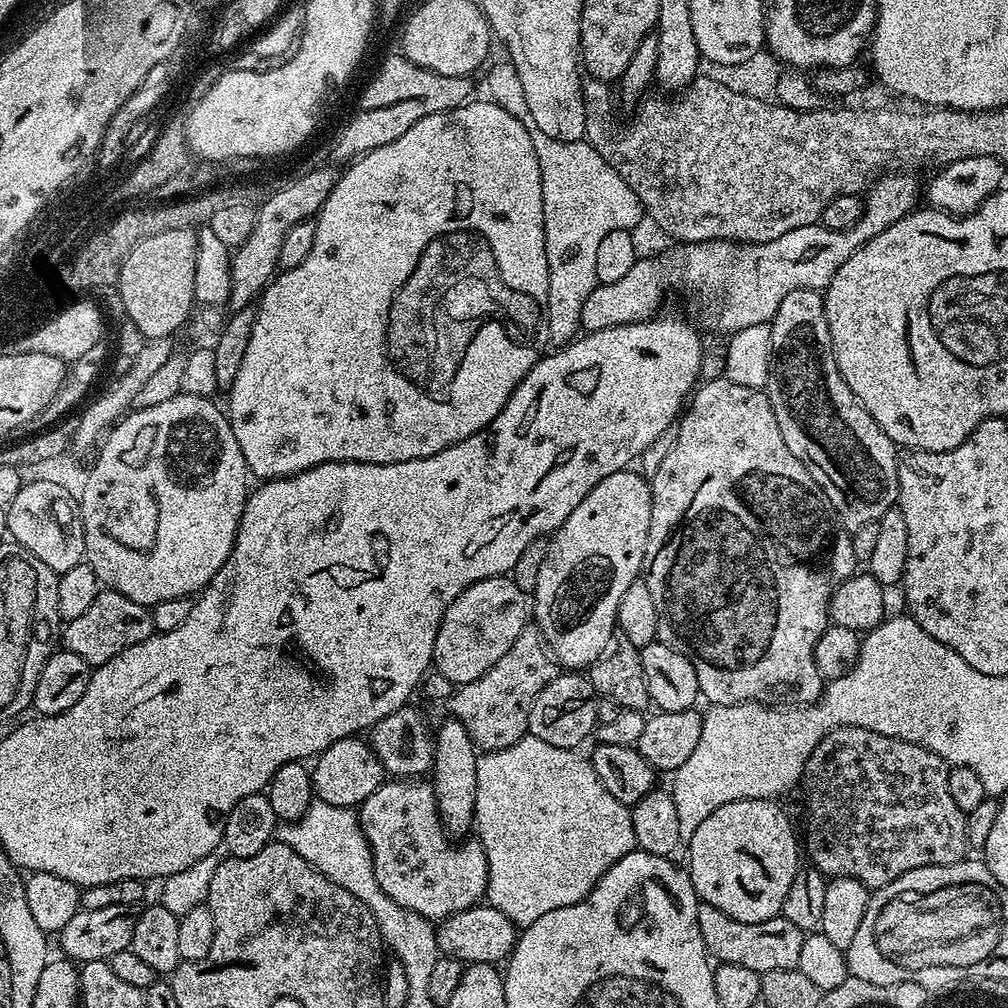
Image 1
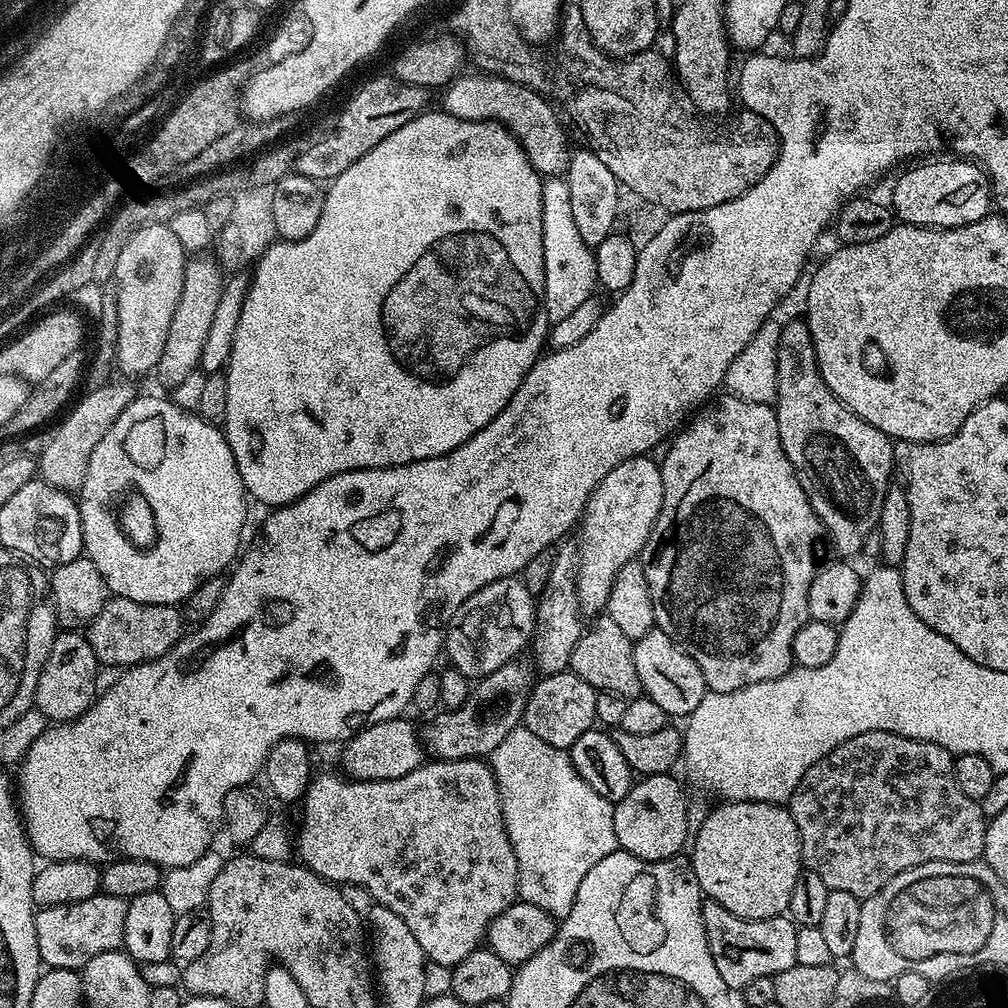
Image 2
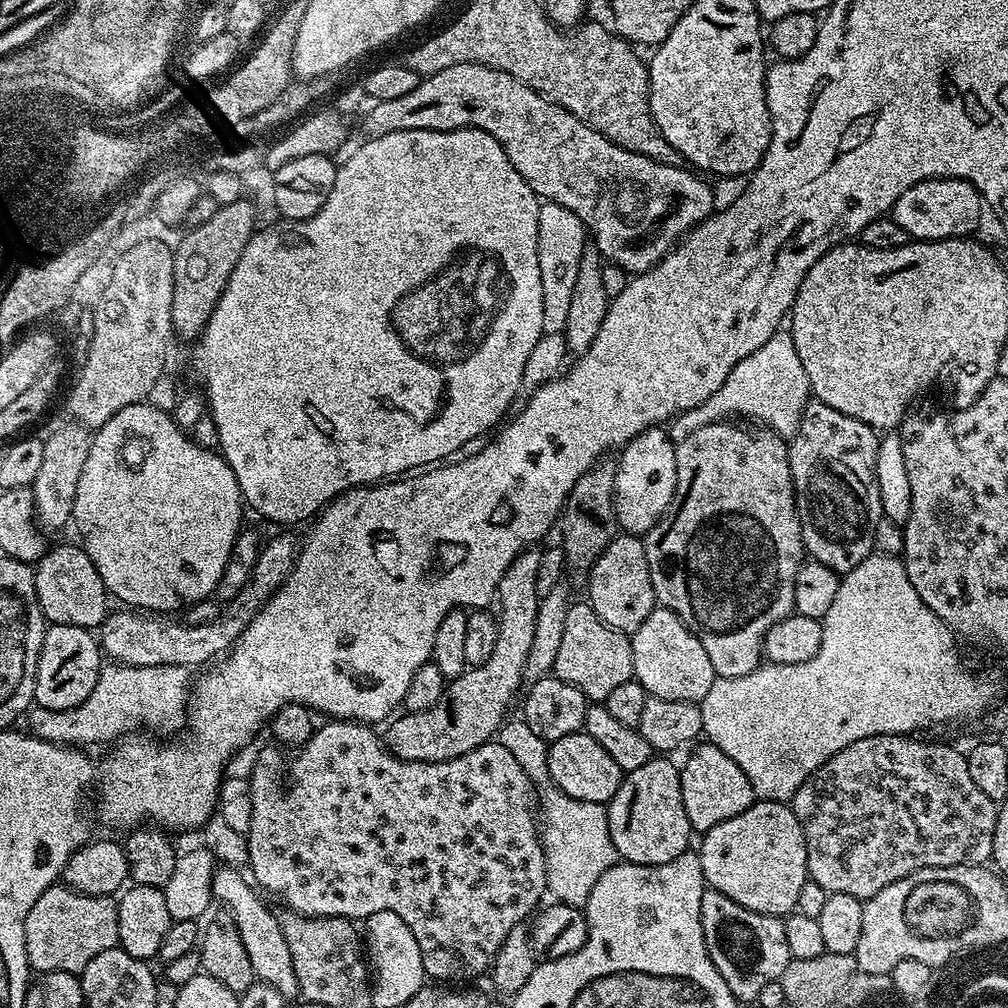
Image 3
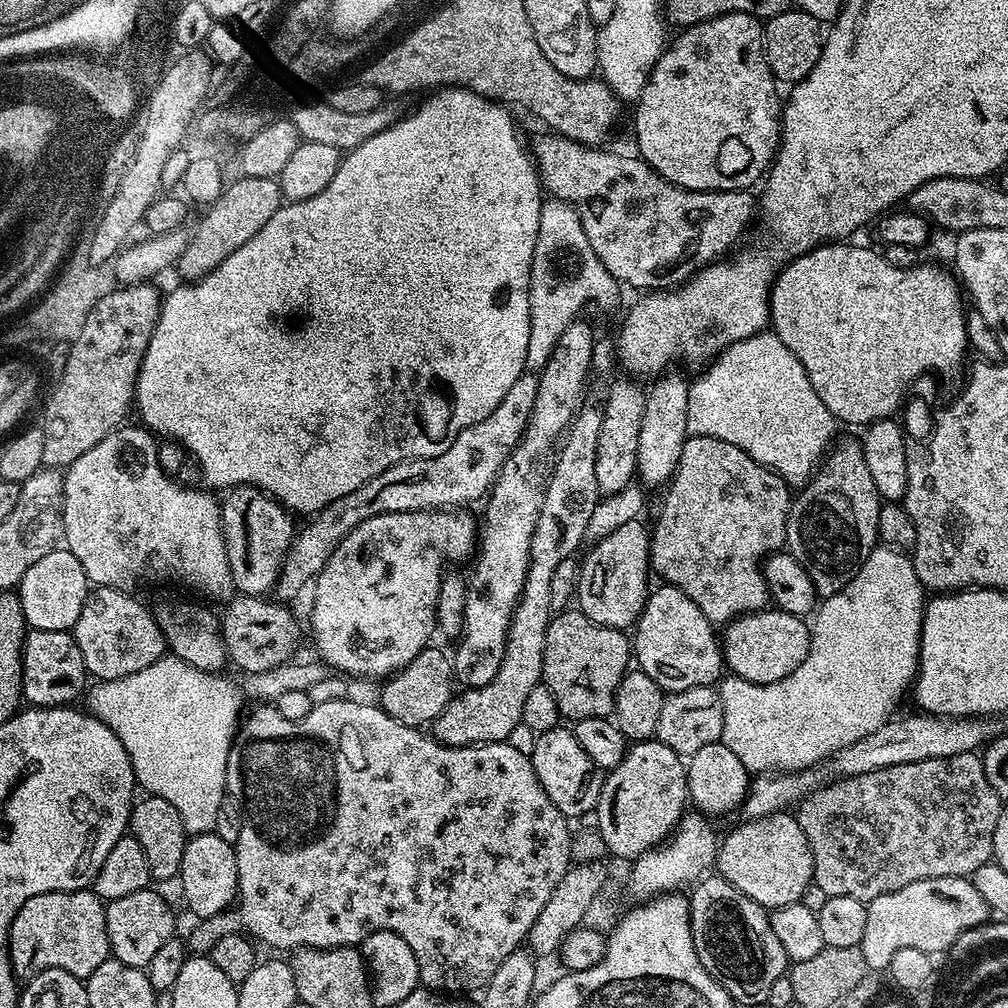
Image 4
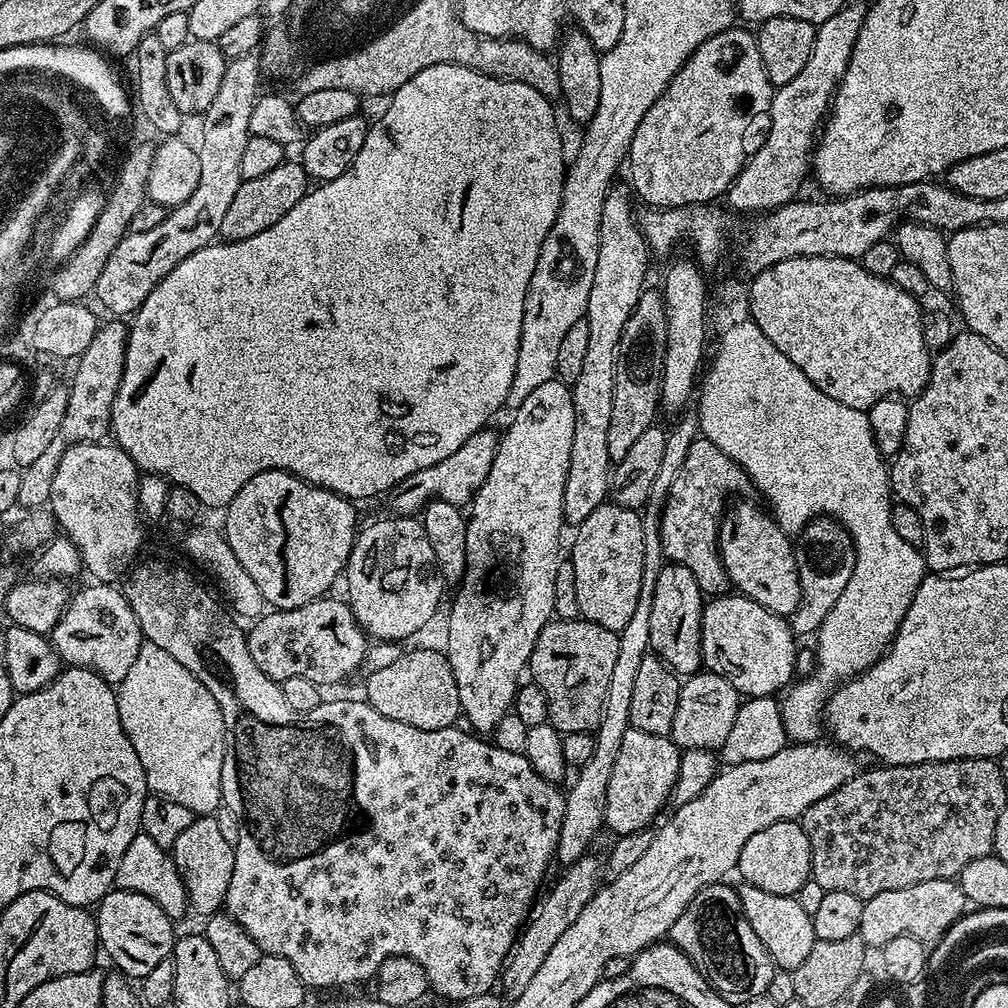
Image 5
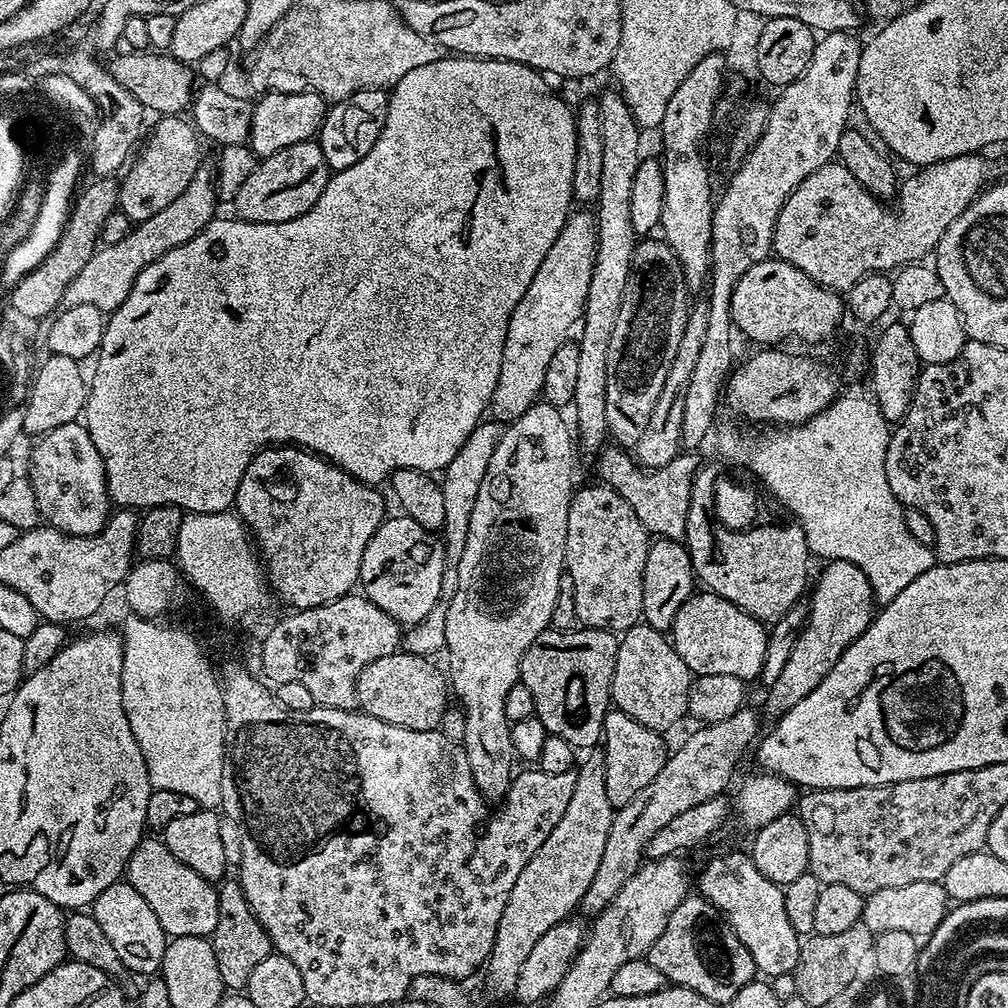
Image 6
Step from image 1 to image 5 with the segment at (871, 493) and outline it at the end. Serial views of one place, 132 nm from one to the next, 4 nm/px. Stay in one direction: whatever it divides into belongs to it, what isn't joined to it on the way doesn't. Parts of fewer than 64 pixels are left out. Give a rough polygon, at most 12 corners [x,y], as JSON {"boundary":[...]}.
{"boundary":[[831,515],[794,540],[797,638],[815,637],[834,610],[856,547]]}

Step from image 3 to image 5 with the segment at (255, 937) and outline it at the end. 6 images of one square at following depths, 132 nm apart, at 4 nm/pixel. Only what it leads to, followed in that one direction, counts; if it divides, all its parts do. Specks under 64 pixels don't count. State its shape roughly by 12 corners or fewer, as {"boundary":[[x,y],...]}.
{"boundary":[[215,815],[170,849],[200,918],[224,908],[236,849]]}

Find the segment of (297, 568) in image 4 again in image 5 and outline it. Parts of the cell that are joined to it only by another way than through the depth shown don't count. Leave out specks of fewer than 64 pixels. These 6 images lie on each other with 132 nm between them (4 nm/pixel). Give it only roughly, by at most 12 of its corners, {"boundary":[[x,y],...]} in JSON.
{"boundary":[[485,426],[390,493],[397,517],[471,505],[500,436]]}

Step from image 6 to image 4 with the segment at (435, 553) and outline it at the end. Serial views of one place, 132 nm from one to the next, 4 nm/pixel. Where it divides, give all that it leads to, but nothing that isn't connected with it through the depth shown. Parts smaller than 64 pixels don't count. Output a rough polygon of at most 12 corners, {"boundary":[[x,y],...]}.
{"boundary":[[464,510],[366,518],[314,581],[329,669],[379,681],[436,628]]}

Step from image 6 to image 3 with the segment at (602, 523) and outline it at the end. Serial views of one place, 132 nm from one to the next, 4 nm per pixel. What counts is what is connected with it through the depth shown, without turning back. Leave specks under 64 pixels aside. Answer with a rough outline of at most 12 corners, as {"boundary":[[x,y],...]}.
{"boundary":[[613,535],[587,603],[629,634],[657,607],[643,539]]}

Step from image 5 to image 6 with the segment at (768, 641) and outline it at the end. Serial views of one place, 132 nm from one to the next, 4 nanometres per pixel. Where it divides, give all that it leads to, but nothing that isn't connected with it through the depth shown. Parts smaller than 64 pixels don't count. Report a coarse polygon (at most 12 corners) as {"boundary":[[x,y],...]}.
{"boundary":[[693,591],[670,639],[696,676],[745,682],[766,662],[768,628]]}

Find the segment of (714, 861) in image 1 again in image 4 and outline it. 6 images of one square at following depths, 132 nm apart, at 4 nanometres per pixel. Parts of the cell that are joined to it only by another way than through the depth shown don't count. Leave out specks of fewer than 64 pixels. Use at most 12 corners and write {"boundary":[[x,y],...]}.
{"boundary":[[795,815],[723,833],[715,871],[766,910],[799,904],[812,851]]}

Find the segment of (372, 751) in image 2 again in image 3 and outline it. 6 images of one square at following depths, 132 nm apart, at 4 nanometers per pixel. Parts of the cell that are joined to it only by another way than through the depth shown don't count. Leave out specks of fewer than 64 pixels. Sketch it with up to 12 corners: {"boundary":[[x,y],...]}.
{"boundary":[[539,551],[498,585],[493,653],[430,710],[387,725],[399,760],[446,762],[499,733],[541,597]]}

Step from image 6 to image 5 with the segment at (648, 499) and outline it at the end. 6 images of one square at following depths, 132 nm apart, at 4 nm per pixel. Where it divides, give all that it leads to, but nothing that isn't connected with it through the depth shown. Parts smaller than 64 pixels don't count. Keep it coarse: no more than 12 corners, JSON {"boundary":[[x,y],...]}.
{"boundary":[[697,438],[660,513],[665,557],[727,593],[724,499],[748,475]]}

